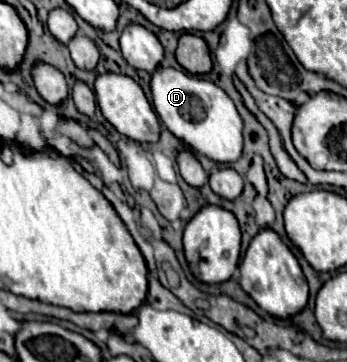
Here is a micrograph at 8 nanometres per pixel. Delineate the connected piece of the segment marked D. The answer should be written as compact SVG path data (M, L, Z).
M158 67L150 81L152 103L168 127L192 151L212 159L214 163L236 163L242 155L242 119L232 99L216 83L198 79L194 75L176 71L172 67Z

